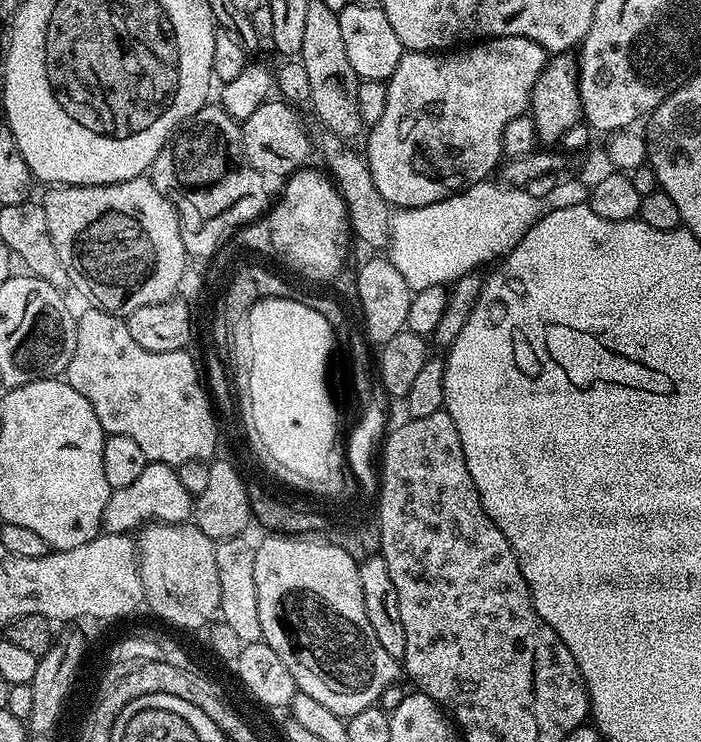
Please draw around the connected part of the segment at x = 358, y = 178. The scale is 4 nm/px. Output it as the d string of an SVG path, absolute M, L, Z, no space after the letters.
M331 134L324 136L318 144L319 147L320 144L322 146L322 156L327 166L325 169L329 172L346 204L351 233L372 247L372 250L385 249L391 241L391 205L387 204L374 186L373 176L369 172L368 163L363 155L344 146L345 141L341 137Z

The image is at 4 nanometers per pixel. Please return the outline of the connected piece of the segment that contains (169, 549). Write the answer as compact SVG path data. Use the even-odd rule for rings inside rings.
M159 522L145 523L144 527L138 532L138 555L140 563L144 566L144 584L147 585L148 598L156 611L162 616L166 616L169 620L174 620L180 624L202 624L215 611L217 595L220 592L220 583L218 582L218 562L216 561L217 545L206 534L202 534L202 530L196 528L195 523L185 522L183 524L161 524Z

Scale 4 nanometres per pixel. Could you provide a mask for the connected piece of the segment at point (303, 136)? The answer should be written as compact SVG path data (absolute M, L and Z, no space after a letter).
M270 98L250 118L240 124L240 140L244 144L244 158L252 168L263 172L265 177L288 178L297 169L303 169L309 162L308 155L314 148L314 140L308 137L308 128L297 109L283 98Z

